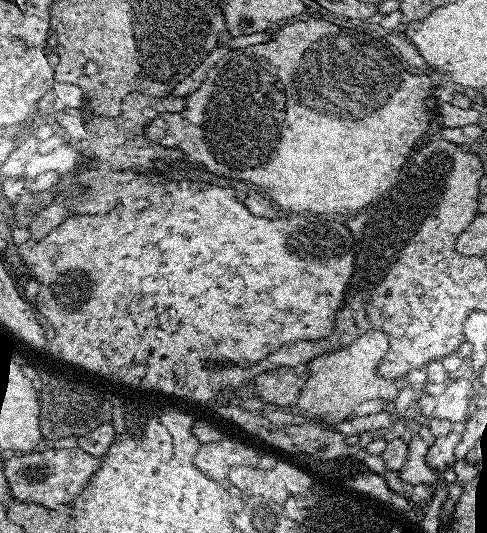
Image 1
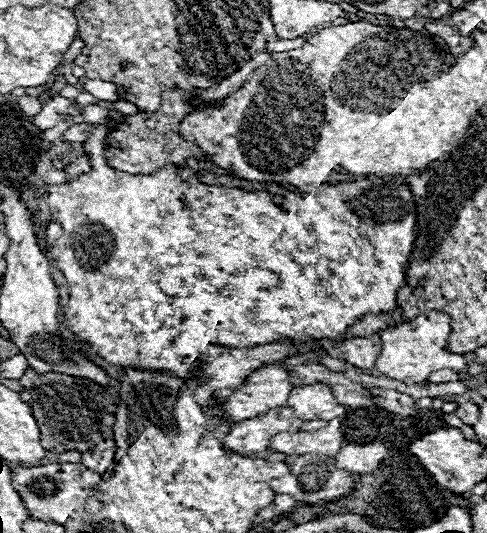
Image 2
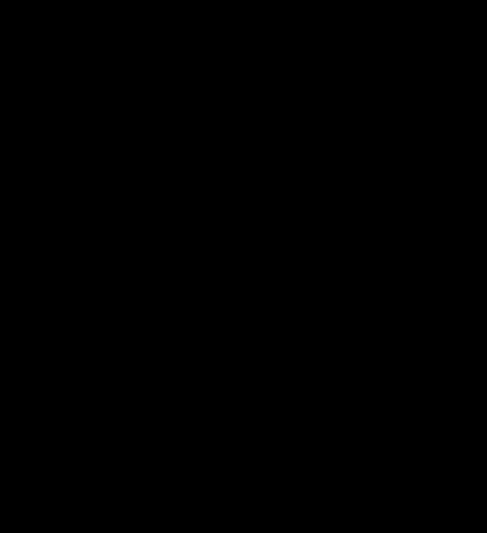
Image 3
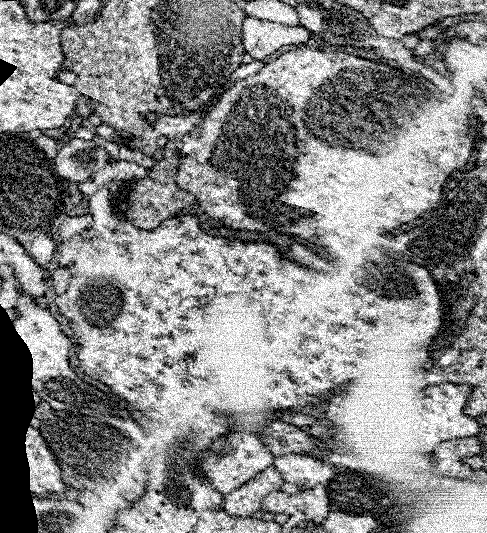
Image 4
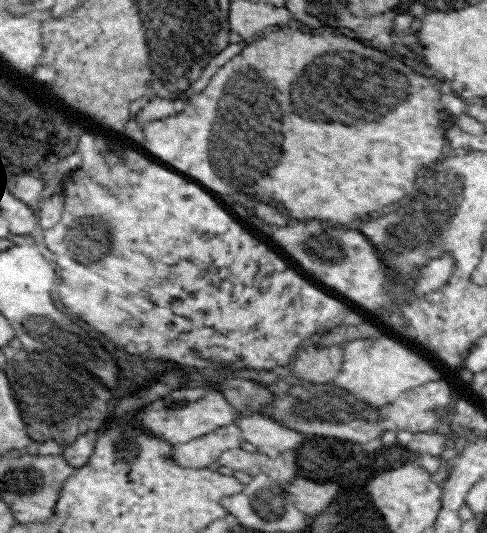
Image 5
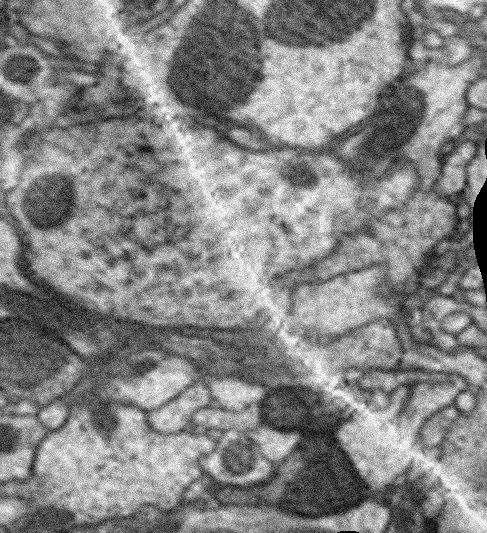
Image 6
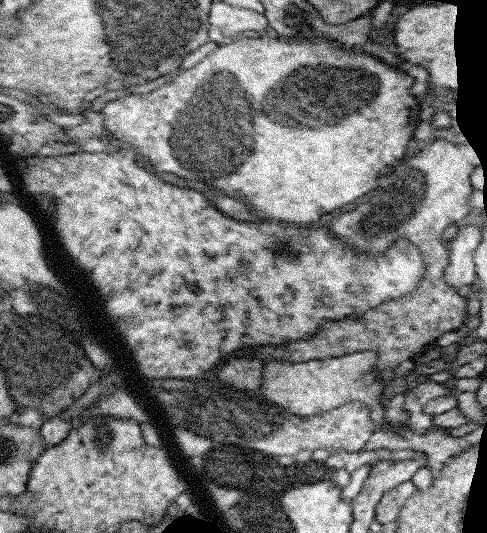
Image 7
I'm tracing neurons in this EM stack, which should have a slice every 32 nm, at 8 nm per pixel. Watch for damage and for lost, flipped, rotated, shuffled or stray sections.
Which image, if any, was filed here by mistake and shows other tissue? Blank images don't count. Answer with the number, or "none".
none

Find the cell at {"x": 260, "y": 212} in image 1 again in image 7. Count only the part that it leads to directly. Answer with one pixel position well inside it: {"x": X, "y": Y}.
{"x": 232, "y": 207}

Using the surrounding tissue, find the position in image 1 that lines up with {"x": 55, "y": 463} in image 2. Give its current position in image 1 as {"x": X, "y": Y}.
{"x": 51, "y": 448}

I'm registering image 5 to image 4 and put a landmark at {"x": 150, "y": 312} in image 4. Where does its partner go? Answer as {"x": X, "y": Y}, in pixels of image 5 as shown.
{"x": 139, "y": 257}

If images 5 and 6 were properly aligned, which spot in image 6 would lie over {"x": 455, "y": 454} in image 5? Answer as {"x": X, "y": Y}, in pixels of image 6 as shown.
{"x": 407, "y": 390}

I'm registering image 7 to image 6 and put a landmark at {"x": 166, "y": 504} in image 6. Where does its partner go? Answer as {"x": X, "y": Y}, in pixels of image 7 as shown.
{"x": 150, "y": 519}

